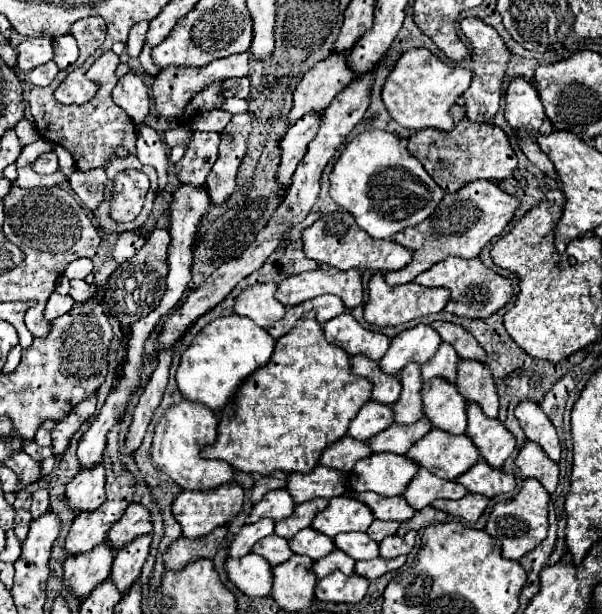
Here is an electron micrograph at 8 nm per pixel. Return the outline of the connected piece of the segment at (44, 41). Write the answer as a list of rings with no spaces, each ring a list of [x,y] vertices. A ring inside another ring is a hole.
[[[35,36],[35,38],[25,38],[19,44],[19,60],[17,60],[17,68],[27,72],[33,70],[39,64],[45,64],[53,58],[53,44],[55,38],[53,36]]]

